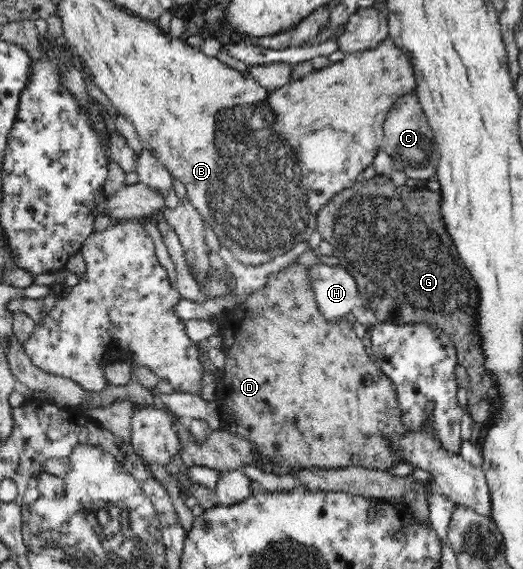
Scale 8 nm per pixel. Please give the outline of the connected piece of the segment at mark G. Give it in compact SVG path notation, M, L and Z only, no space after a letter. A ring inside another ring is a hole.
M388 176L365 180L360 177L352 189L340 191L330 203L317 214L317 231L322 239L333 245L333 260L346 268L356 280L360 304L371 309L378 322L395 324L421 323L444 331L456 346L459 364L469 375L466 413L476 423L488 421L494 409L490 399L496 395L495 378L486 366L486 354L481 348L480 338L475 331L475 315L479 302L479 288L463 259L458 257L457 247L451 238L445 221L440 221L438 193L432 187L398 186Z

